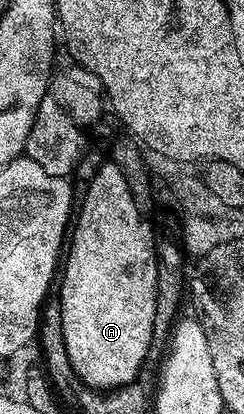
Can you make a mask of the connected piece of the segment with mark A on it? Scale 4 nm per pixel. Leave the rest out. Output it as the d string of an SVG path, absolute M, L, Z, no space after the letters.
M131 140L128 141L118 142L109 151L108 157L106 153L98 171L92 180L87 182L85 189L88 190L84 193L84 202L81 205L79 202L78 212L74 217L70 244L66 249L62 276L58 281L58 333L64 338L70 367L74 367L79 384L89 385L90 388L101 391L131 385L139 378L136 376L139 375L140 368L146 365L154 331L158 233L154 228L154 216L152 217L152 189L148 186L148 173L144 170L144 161L135 149L137 146Z

